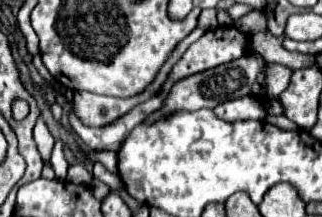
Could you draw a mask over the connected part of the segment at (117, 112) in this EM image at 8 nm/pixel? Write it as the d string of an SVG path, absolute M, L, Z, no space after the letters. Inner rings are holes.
M194 31L190 37L186 37L172 53L172 57L166 61L166 65L160 69L158 77L154 79L154 83L140 95L132 97L132 99L118 99L118 97L106 97L106 95L94 95L94 93L88 93L88 91L74 91L74 109L76 109L76 115L80 115L82 123L88 125L88 127L102 127L102 125L108 125L112 121L116 121L118 117L126 115L128 111L132 111L136 105L152 99L160 87L164 85L170 69L174 67L176 59L184 55L184 51L194 43L198 41L200 37L204 35L204 31Z

